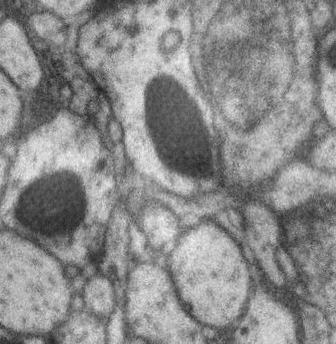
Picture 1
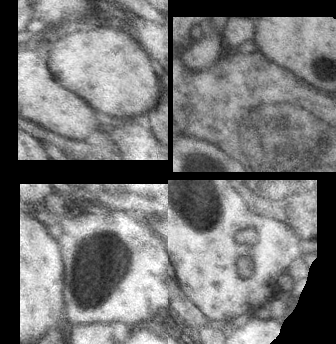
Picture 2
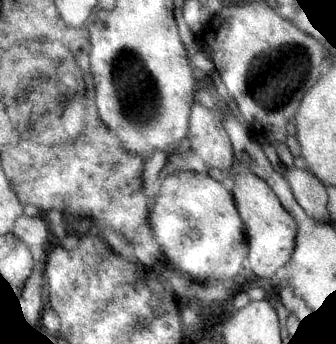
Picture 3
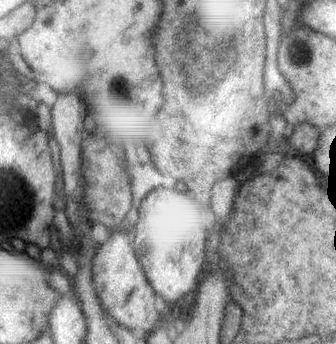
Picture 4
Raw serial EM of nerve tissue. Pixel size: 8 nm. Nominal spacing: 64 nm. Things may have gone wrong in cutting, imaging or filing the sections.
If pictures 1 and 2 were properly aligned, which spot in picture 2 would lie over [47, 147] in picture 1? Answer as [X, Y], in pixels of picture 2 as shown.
[137, 298]

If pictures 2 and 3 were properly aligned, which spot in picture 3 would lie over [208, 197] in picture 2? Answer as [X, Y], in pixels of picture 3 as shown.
[121, 79]

